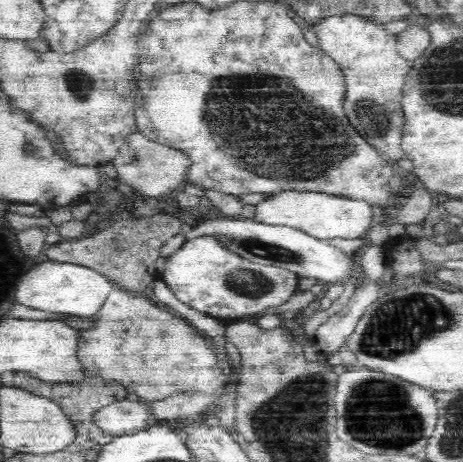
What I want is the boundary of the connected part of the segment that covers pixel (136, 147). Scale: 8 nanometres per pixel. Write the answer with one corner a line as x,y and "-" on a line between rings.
140,131
127,134
122,146
112,158
112,163
118,173
118,180
131,185
145,199
172,195
173,192
183,187
186,180
186,168
188,168
188,157
173,146
156,142
142,134

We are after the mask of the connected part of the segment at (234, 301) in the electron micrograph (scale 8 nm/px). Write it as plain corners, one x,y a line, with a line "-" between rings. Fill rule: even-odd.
210,237
186,239
179,249
165,258
164,264
159,278
181,304
230,325
252,323
258,314
284,304
298,291
299,276
295,272
276,265
250,262
224,249

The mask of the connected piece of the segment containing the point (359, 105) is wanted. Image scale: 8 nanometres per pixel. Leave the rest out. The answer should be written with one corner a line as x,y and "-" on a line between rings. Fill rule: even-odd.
342,12
322,18
312,26
318,37
318,46
324,49
340,65
348,80
348,96
344,110
350,122
362,130
370,128
368,142
394,162
405,155
400,131
400,90
404,76
411,68
411,62
404,60
396,50
396,36
386,33
383,24
375,23
368,17

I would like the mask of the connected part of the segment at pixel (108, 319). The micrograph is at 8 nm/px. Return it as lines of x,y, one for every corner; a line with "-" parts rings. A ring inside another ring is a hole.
115,286
97,313
100,324
94,329
84,331
84,343
80,345
79,356
82,363
100,370
106,380
118,380
136,392
140,398
158,400
170,396
176,390
219,390
216,386
216,352
210,343
182,318
172,312
152,305
136,290

